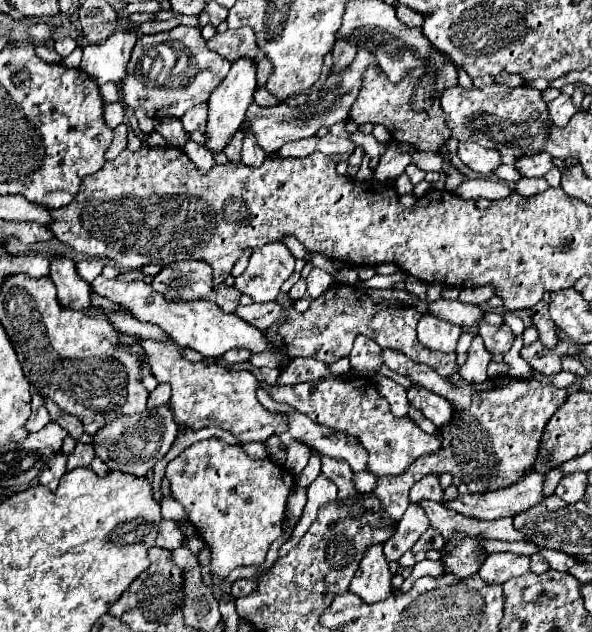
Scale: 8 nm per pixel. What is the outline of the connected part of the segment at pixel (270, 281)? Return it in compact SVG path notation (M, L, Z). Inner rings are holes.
M268 243L266 247L260 247L260 249L254 249L254 253L250 255L250 263L246 267L246 271L242 275L236 277L236 287L244 293L244 295L250 295L256 303L262 303L262 301L274 301L276 295L280 293L280 287L282 283L294 273L294 255L292 251L284 245L284 243Z

